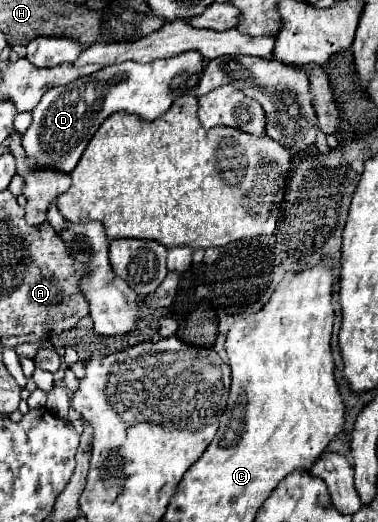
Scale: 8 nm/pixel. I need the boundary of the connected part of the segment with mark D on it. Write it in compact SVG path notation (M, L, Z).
M187 51L177 57L157 59L147 65L133 61L111 65L73 83L49 89L33 109L33 121L21 139L23 151L27 155L27 167L71 173L89 145L89 139L93 139L95 131L109 115L129 113L143 121L155 121L171 107L175 97L179 97L179 91L169 91L173 77L183 71L199 73L201 67L203 57L197 51Z

